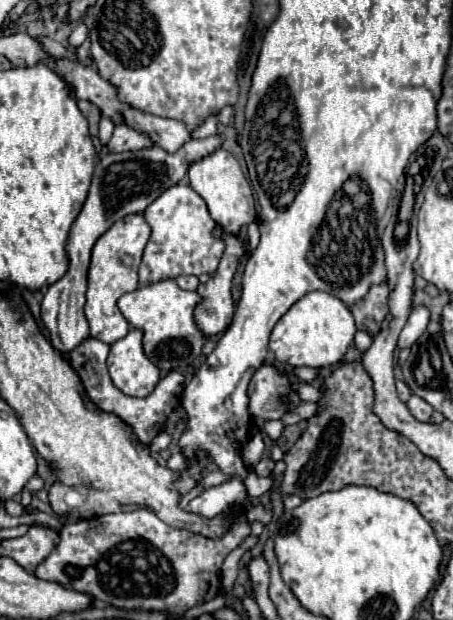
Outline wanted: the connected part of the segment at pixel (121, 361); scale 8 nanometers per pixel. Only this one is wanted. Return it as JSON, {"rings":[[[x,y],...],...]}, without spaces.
{"rings":[[[131,329],[123,339],[111,345],[107,357],[113,385],[131,397],[147,397],[159,383],[159,369],[145,357],[141,339],[143,333]]]}

